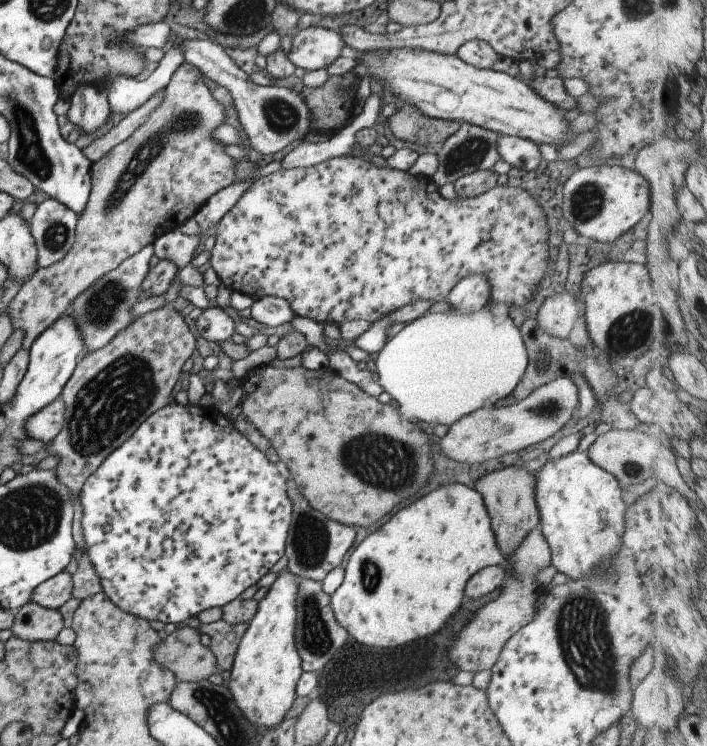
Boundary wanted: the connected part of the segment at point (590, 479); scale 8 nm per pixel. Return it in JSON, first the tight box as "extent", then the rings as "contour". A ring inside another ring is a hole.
{"extent":[534,451,625,580],"contour":[[[585,451],[549,460],[534,478],[538,526],[549,546],[551,565],[569,580],[592,575],[599,561],[612,557],[620,548],[625,506],[620,485],[612,474],[593,463]]]}

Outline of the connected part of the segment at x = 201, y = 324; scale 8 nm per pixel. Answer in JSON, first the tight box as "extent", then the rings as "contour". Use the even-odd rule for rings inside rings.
{"extent":[196,307,235,342],"contour":[[[219,307],[201,310],[196,318],[196,329],[199,335],[211,342],[223,342],[235,332],[233,320]]]}

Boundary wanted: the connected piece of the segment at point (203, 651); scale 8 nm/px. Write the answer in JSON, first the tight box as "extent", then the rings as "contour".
{"extent":[153,624,215,682],"contour":[[[186,624],[160,639],[153,648],[153,660],[171,670],[178,682],[197,682],[213,674],[215,658],[207,646],[199,643],[197,630]]]}

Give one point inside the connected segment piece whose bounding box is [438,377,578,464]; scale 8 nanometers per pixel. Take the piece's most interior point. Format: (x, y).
(491, 431)

